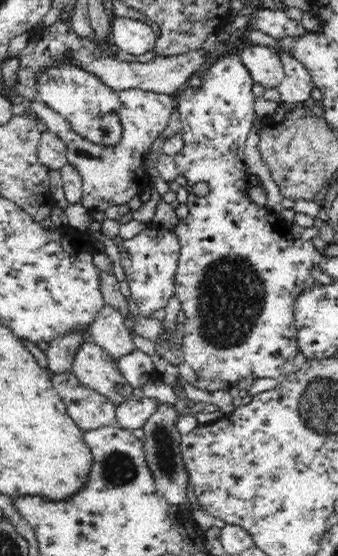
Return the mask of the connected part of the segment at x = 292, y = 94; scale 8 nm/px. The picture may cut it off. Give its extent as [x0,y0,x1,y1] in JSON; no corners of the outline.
[275,50,315,104]

